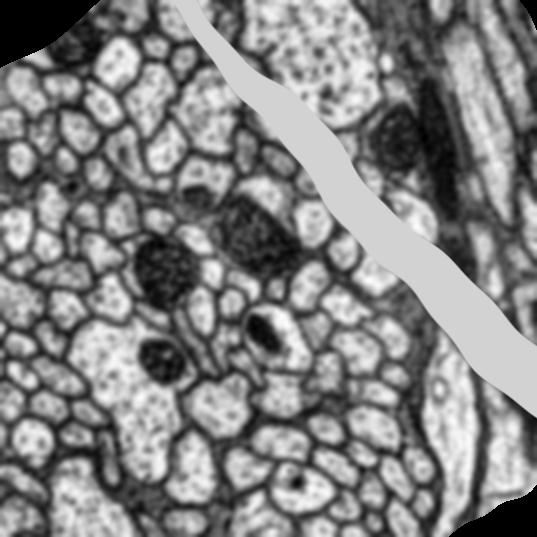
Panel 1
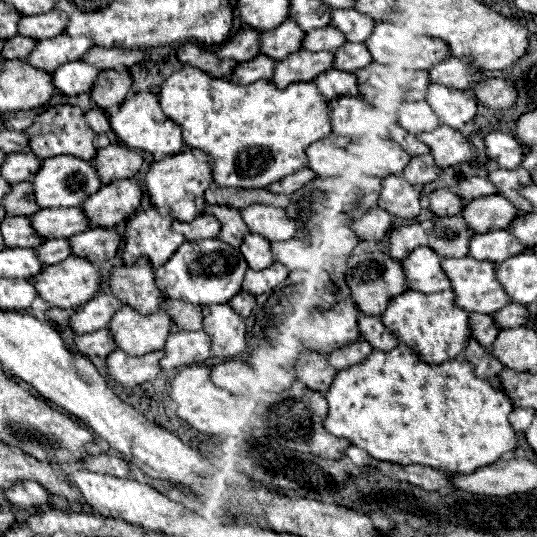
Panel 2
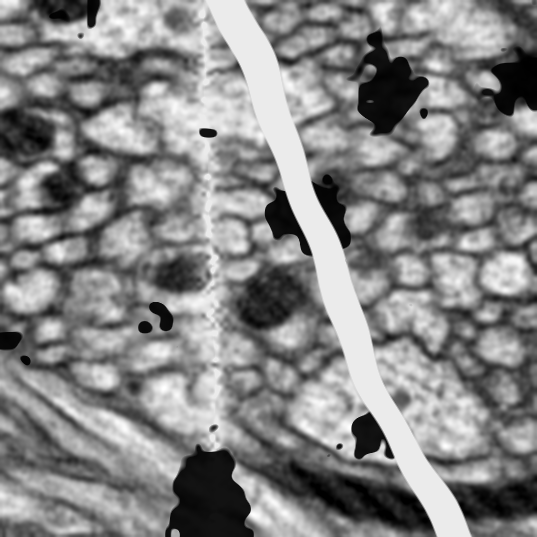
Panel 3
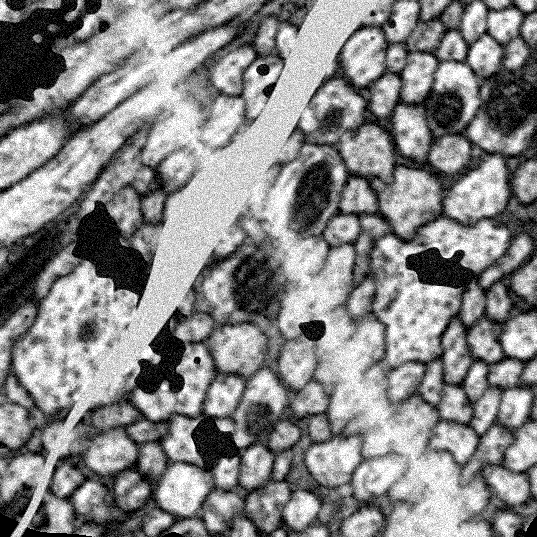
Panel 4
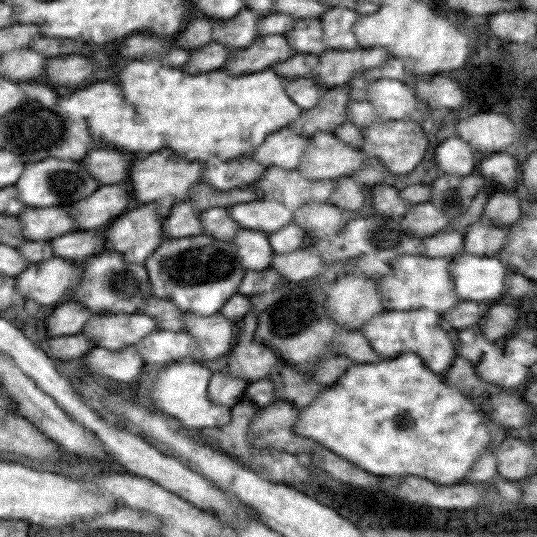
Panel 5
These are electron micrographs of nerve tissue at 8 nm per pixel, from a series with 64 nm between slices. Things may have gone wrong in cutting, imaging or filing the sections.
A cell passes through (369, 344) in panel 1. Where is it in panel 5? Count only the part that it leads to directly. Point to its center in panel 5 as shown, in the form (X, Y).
(109, 332)

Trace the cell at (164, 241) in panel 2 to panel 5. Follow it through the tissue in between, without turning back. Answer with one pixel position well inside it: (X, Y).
(133, 234)

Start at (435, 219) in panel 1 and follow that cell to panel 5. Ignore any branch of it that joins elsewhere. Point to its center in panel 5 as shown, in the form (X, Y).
(179, 389)

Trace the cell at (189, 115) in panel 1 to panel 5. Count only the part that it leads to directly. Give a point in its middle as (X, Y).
(388, 332)

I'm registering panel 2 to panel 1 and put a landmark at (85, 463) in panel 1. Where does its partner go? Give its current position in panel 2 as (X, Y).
(222, 35)

